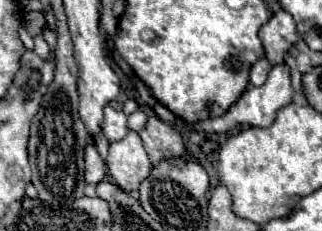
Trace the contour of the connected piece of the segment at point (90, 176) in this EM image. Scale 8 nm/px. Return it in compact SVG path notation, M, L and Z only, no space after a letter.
M93 144L85 146L85 182L97 184L105 178L105 162L101 160L99 152Z

